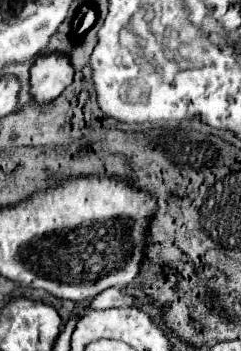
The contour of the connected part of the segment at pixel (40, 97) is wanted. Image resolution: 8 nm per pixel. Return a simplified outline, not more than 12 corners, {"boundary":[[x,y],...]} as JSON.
{"boundary":[[40,55],[30,69],[32,99],[54,101],[74,77],[70,55]]}

